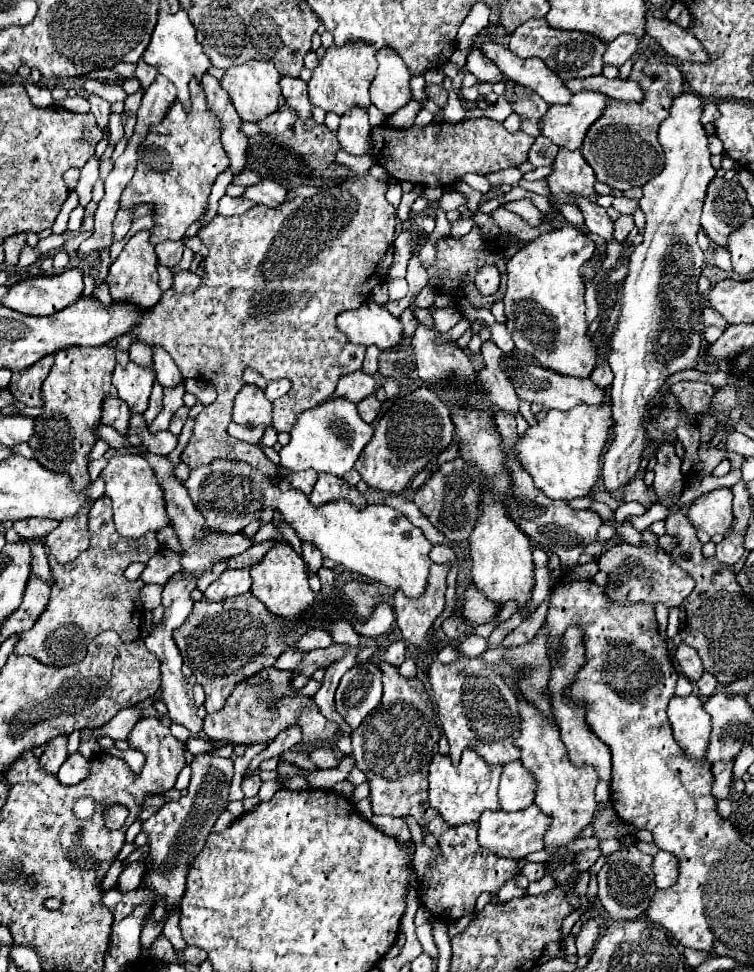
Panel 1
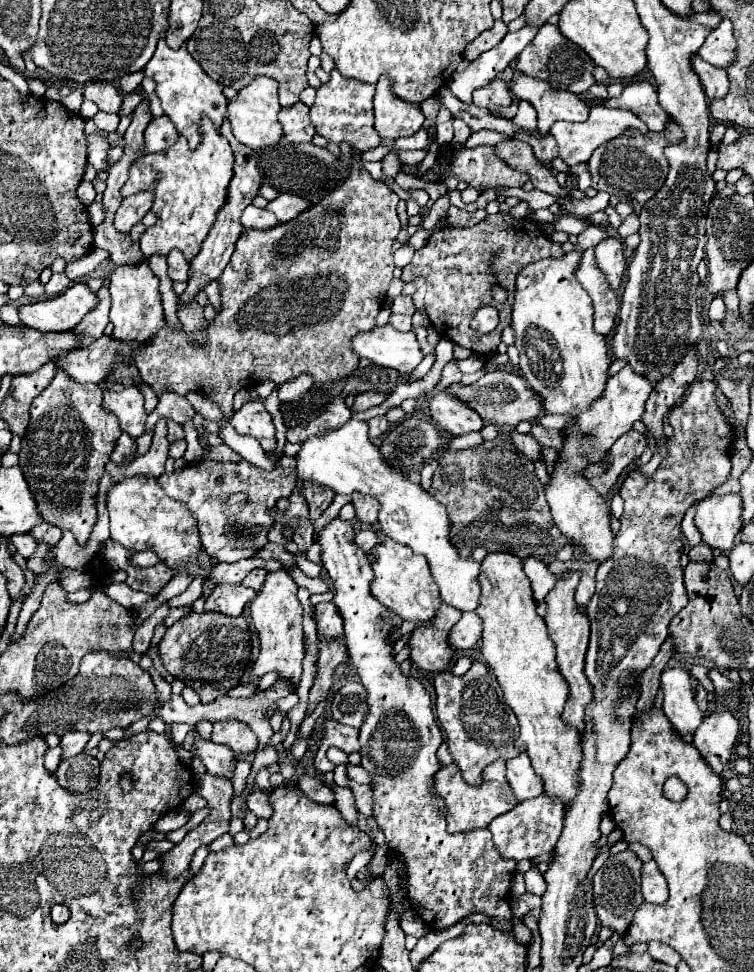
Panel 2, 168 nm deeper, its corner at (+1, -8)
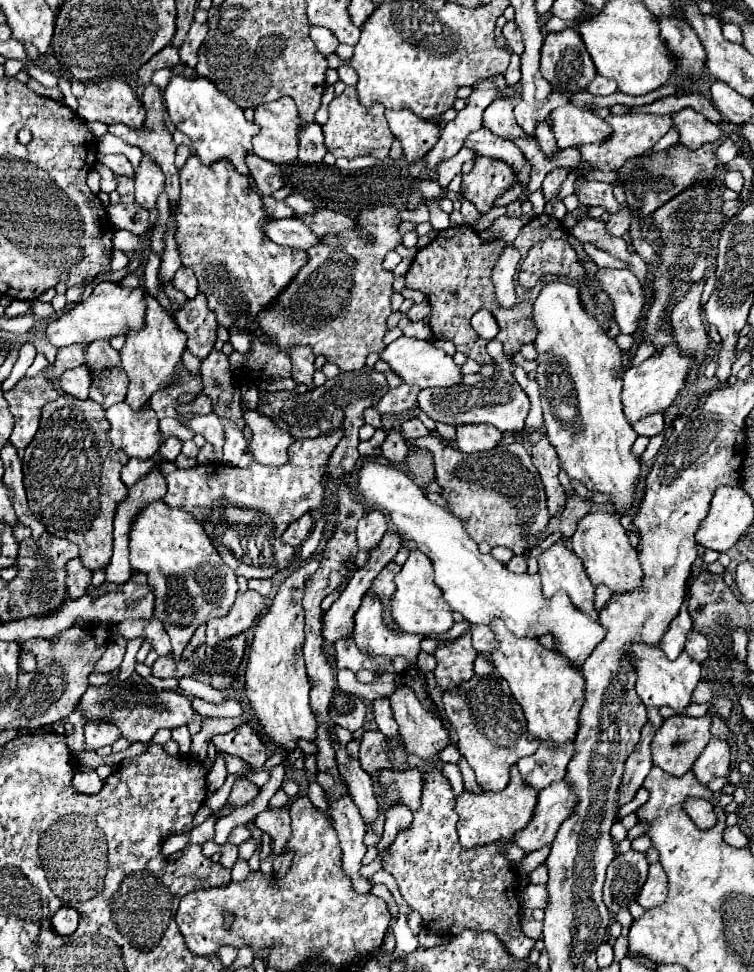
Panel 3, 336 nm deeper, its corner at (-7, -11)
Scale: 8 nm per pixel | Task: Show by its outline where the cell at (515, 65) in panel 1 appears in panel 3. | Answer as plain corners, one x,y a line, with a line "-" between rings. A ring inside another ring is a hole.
568,102
564,106
564,112
556,108
550,116
554,120
552,132
558,140
558,148
578,148
582,144
604,142
612,134
612,128
602,118
598,118
588,106
576,106

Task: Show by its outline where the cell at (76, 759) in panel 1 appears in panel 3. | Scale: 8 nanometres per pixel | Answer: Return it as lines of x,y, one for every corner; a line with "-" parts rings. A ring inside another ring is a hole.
80,766
78,768
72,784
74,784
74,788
80,794
96,794
102,788
102,780
98,778
96,770
94,768
88,768
88,766

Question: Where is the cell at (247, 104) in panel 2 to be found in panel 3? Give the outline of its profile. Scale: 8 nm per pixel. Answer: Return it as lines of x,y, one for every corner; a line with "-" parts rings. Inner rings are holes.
284,96
260,104
254,112
254,122
260,126
258,136
252,140
256,156
274,164
290,164
298,158
298,130
302,118
292,98

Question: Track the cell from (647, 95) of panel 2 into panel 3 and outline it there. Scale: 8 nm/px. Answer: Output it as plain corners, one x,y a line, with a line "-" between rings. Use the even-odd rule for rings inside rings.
684,108
674,114
674,126
680,132
680,144
690,150
698,150
704,144
714,144
722,138
722,130
712,124
706,116
694,112
692,108

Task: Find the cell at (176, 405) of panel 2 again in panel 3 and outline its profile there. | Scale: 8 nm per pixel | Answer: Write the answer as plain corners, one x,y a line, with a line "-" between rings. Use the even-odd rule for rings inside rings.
196,414
190,422
186,422
188,428
192,428
194,432
202,434
206,438
206,442
210,442
214,446
214,456
216,460
222,460
222,446
224,446
224,426
220,424
216,414

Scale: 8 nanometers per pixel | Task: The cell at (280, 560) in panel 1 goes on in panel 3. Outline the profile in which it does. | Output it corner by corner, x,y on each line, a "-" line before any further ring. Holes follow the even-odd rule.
323,552
315,555
282,582
272,608
260,618
256,626
246,668
246,696
254,710
254,718
260,724
260,734
268,736
272,744
284,748
286,754
292,754
298,748
300,740
316,740
316,718
312,718
308,702
310,684
304,670
300,646
304,642
302,596
306,577
316,572
322,558

